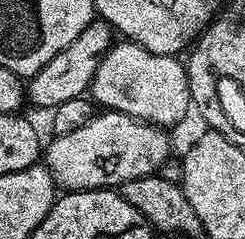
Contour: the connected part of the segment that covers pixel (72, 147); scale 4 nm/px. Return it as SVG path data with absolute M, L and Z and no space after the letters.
M109 110L97 113L74 132L55 135L49 146L47 143L42 158L57 187L65 191L119 188L124 182L159 171L160 165L170 157L164 134L167 133L151 122Z

